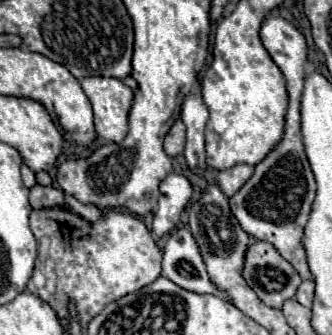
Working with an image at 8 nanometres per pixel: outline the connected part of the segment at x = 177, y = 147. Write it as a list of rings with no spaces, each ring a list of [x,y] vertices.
[[[177,119],[169,133],[165,135],[165,153],[169,157],[177,157],[183,153],[183,149],[185,149],[185,125],[181,119]]]

